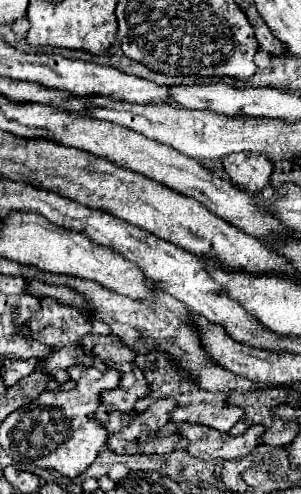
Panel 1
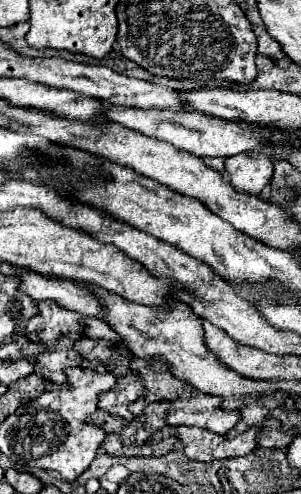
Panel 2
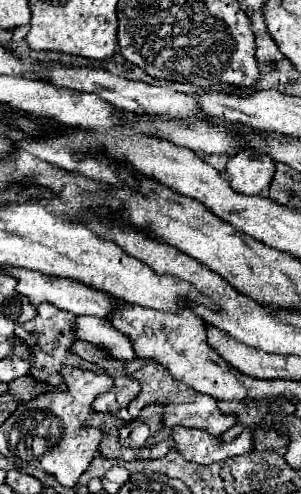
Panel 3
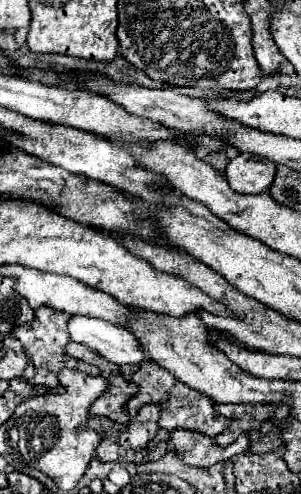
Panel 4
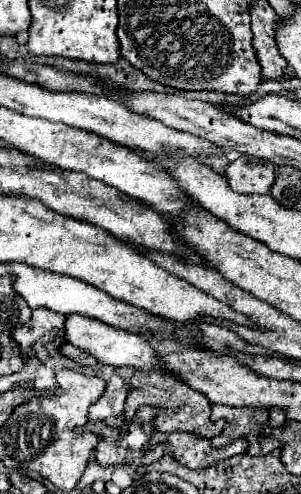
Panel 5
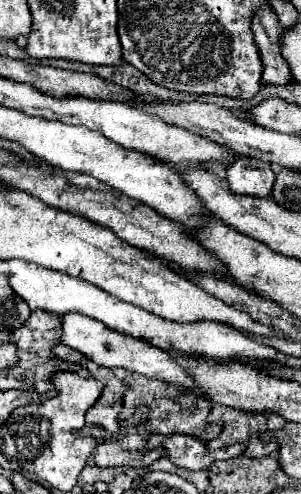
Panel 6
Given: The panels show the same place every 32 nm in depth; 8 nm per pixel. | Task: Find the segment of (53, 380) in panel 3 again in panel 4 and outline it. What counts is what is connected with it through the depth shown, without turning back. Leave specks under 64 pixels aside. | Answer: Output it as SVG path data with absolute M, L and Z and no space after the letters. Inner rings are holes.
M48 306L34 310L34 320L18 326L12 330L12 334L22 342L26 354L28 354L28 366L24 368L24 372L18 376L24 382L32 384L32 386L42 386L42 388L56 388L58 386L58 372L68 366L68 368L78 368L86 374L98 374L98 368L92 368L90 364L84 364L80 360L72 360L64 354L64 346L70 342L68 340L68 314L64 312L56 312Z

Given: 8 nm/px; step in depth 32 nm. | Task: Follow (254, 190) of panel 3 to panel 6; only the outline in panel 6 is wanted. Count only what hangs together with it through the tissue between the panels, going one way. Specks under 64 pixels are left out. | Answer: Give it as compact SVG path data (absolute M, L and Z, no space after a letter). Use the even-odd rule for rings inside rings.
M240 158L228 168L228 184L234 194L240 196L270 196L274 186L274 172L268 162L254 158Z

